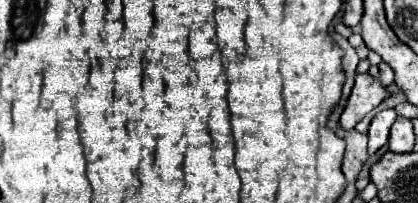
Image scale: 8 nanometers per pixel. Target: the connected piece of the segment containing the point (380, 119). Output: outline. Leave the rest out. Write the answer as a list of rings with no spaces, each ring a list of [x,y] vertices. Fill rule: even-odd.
[[[382,110],[374,116],[372,124],[370,124],[370,130],[368,130],[368,154],[374,154],[378,152],[386,142],[388,142],[388,134],[390,134],[390,128],[396,120],[396,110]]]

